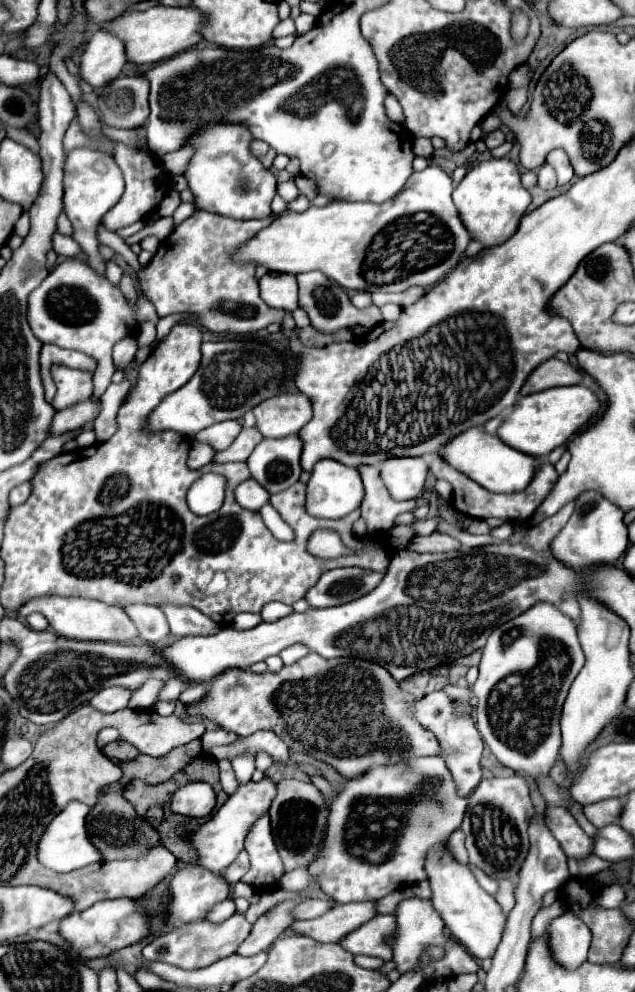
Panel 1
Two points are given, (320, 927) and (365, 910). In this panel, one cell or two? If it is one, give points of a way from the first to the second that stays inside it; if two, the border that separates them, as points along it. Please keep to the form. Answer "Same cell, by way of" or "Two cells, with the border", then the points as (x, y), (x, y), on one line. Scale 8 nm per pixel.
Same cell, by way of (341, 923)

